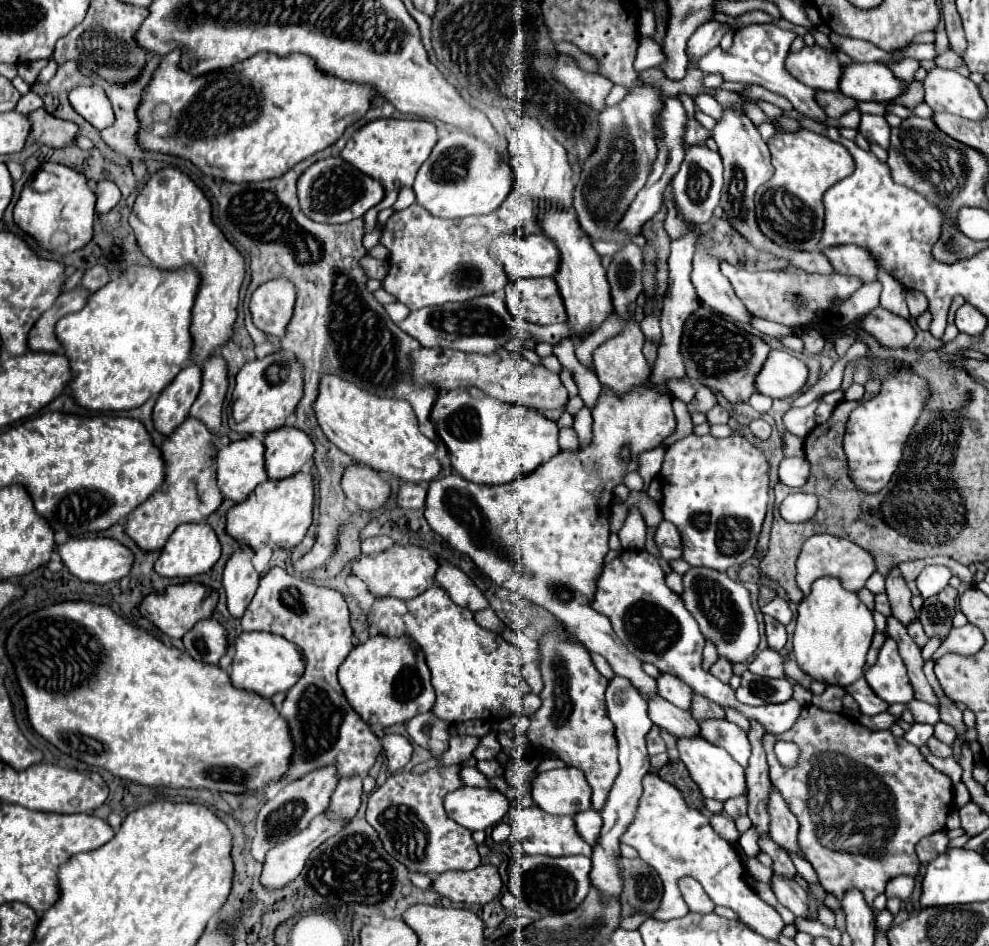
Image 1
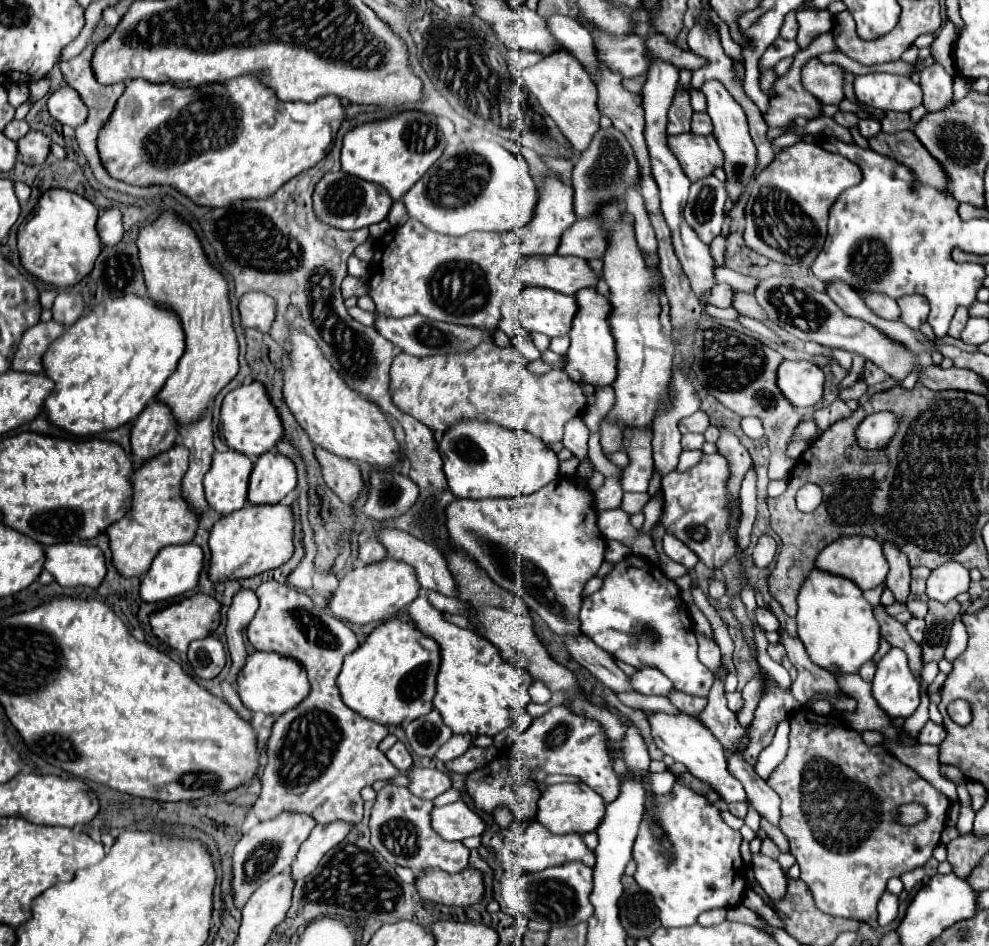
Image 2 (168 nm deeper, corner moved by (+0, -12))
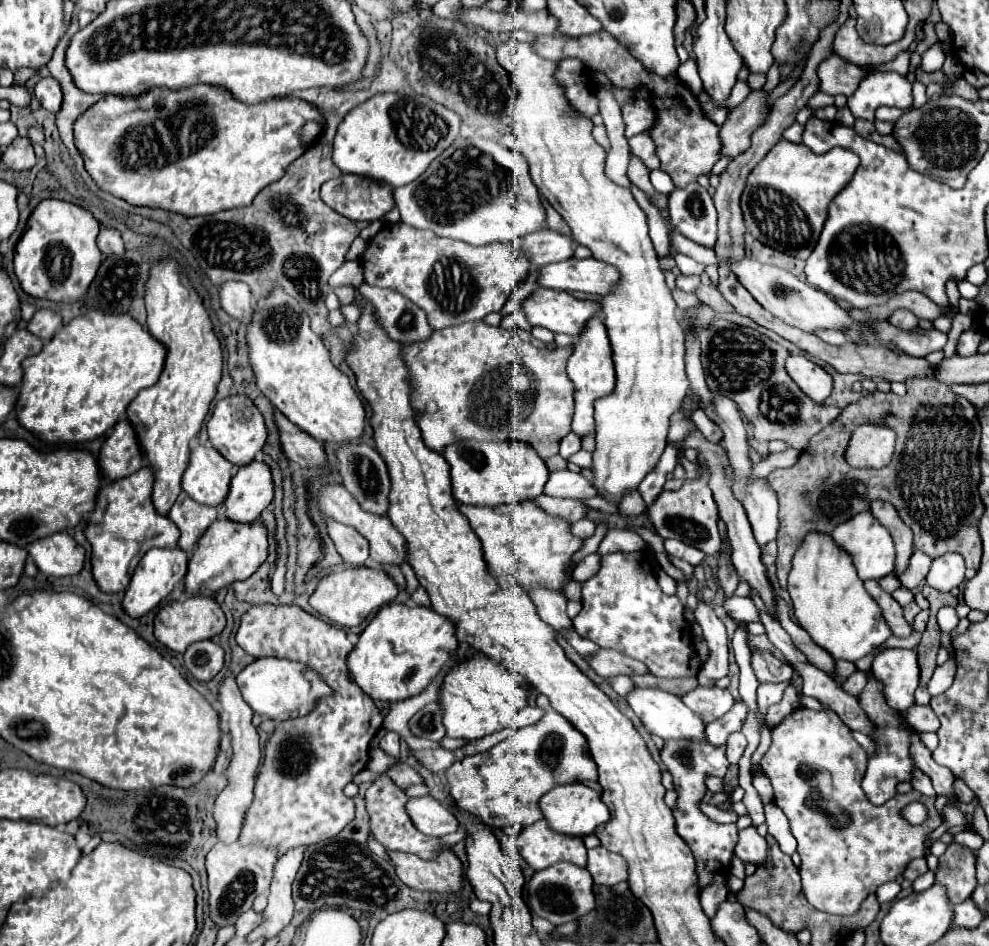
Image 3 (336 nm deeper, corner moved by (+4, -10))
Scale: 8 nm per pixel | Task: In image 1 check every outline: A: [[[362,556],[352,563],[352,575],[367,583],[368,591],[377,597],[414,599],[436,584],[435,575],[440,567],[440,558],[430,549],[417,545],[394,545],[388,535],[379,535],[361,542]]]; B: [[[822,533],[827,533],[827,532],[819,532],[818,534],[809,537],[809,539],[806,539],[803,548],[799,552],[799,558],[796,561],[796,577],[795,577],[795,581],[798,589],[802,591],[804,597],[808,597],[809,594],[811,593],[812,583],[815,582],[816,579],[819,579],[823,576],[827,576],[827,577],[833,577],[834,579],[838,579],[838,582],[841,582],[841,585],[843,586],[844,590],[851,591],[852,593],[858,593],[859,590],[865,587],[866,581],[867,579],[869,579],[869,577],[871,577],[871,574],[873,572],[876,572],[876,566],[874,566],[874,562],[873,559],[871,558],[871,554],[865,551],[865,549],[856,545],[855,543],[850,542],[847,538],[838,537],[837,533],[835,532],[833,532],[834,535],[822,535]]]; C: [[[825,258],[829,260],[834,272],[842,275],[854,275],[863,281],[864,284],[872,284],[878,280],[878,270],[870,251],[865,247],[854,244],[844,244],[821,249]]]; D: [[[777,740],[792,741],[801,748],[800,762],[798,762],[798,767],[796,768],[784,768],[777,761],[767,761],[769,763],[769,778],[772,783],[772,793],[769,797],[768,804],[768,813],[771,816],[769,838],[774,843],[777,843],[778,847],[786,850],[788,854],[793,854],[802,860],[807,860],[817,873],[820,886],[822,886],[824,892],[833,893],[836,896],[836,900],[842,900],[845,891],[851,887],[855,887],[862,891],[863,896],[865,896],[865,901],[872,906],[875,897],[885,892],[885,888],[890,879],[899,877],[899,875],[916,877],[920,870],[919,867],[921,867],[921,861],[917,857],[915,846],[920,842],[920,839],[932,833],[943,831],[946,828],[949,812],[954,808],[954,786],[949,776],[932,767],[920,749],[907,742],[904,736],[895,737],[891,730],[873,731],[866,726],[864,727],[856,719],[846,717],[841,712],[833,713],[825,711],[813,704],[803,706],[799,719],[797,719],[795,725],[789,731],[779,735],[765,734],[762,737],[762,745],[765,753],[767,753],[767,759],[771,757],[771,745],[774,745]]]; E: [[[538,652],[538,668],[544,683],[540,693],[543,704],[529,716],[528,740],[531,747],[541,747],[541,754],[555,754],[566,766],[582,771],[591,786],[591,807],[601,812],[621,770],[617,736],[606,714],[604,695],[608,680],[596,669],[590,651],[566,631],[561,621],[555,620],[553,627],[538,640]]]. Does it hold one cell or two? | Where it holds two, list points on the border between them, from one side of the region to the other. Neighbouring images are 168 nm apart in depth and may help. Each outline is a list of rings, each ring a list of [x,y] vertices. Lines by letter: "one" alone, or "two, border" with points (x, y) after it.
A: two, border (393, 546), (376, 554), (362, 555)
B: one
C: one
D: two, border (772, 788), (786, 802), (788, 808), (798, 821), (799, 846), (806, 859)
E: one

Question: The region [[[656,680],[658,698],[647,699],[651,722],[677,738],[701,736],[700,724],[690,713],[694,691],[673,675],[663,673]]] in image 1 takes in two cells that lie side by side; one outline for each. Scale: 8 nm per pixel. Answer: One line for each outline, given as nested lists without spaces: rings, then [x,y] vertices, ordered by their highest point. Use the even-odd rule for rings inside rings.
[[[661,674],[657,680],[658,696],[670,701],[673,706],[691,712],[694,691],[687,683],[673,677],[673,675]]]
[[[648,698],[648,714],[651,722],[661,729],[667,730],[677,738],[694,738],[701,736],[701,728],[687,710],[673,706],[670,701],[661,698]]]

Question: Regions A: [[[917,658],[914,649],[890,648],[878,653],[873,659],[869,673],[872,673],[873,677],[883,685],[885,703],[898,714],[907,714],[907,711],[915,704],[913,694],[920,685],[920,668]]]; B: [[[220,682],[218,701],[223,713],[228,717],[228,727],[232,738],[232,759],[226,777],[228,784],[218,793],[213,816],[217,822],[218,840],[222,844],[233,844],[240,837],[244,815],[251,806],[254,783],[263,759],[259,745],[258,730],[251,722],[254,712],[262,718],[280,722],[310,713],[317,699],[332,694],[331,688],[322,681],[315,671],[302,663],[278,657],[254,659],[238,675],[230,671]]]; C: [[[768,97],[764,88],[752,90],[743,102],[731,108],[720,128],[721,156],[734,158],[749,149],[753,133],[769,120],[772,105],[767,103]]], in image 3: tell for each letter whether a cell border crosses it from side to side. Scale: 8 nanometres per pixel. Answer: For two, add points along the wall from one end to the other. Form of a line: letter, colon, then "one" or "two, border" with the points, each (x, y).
A: one
B: two, border (236, 675), (235, 682), (242, 699), (253, 712)
C: one

